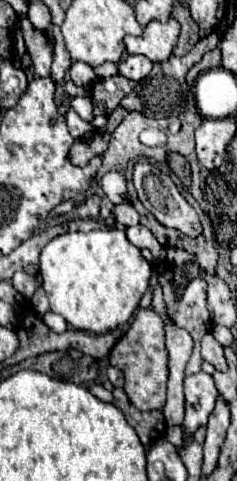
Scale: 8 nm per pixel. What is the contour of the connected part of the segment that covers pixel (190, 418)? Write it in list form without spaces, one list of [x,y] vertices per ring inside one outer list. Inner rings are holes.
[[[200,371],[184,379],[184,395],[186,395],[186,419],[182,425],[184,441],[192,439],[196,429],[208,423],[210,413],[214,411],[218,389],[214,385],[212,375]]]

